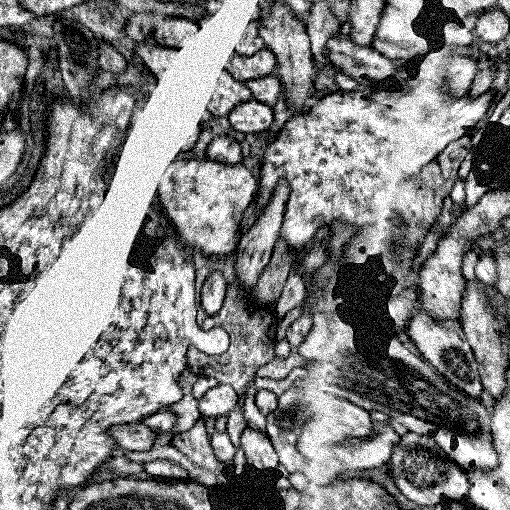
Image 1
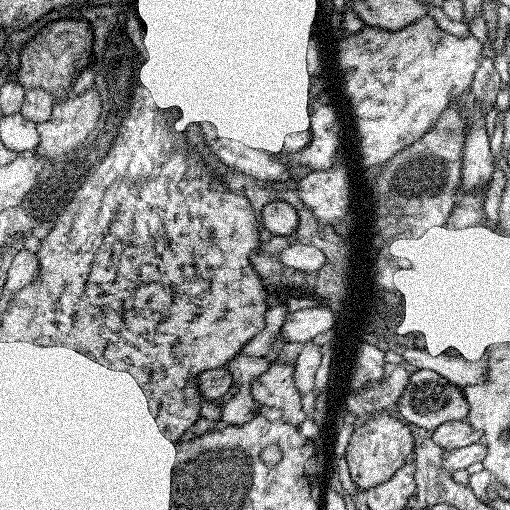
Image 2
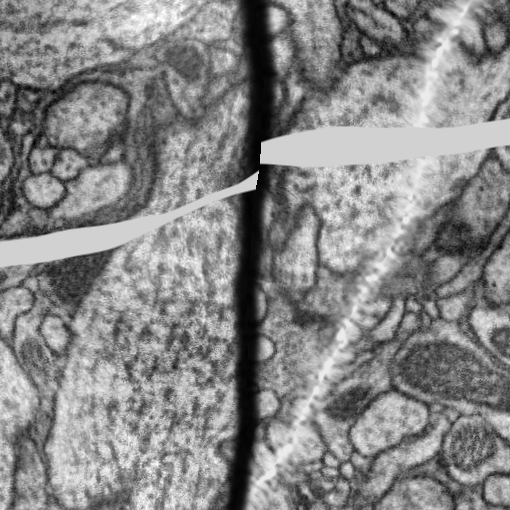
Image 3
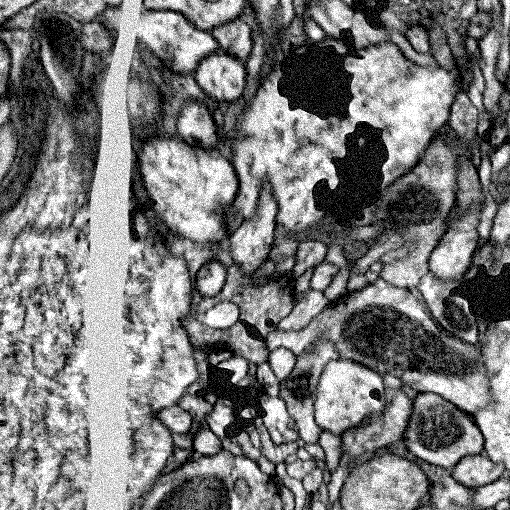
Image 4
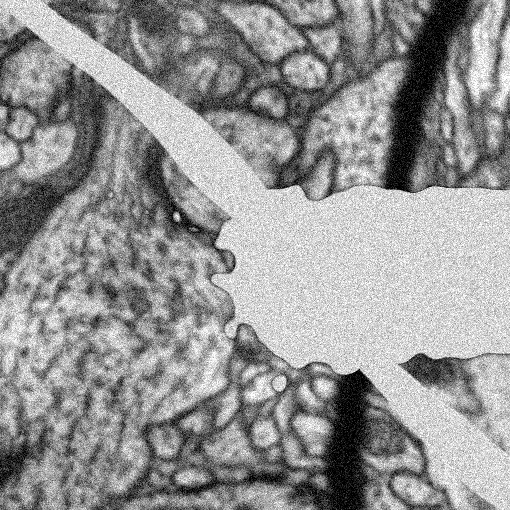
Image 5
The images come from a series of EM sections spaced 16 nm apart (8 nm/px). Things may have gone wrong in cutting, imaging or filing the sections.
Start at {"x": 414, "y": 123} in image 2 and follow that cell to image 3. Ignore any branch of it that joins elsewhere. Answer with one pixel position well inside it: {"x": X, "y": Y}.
{"x": 402, "y": 168}

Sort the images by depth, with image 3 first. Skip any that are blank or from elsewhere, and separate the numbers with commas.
3, 1, 5, 4, 2

